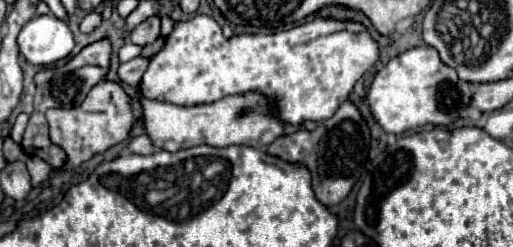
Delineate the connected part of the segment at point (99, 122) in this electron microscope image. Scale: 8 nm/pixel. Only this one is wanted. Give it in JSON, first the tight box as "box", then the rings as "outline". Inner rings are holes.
{"box":[47,80,135,170],"outline":[[[103,80],[97,86],[93,86],[93,90],[79,106],[71,110],[61,110],[61,108],[47,110],[47,122],[49,122],[51,140],[67,152],[65,168],[69,170],[93,158],[95,154],[105,152],[107,148],[123,142],[135,124],[135,116],[131,108],[131,98],[121,88],[121,84]]]}

